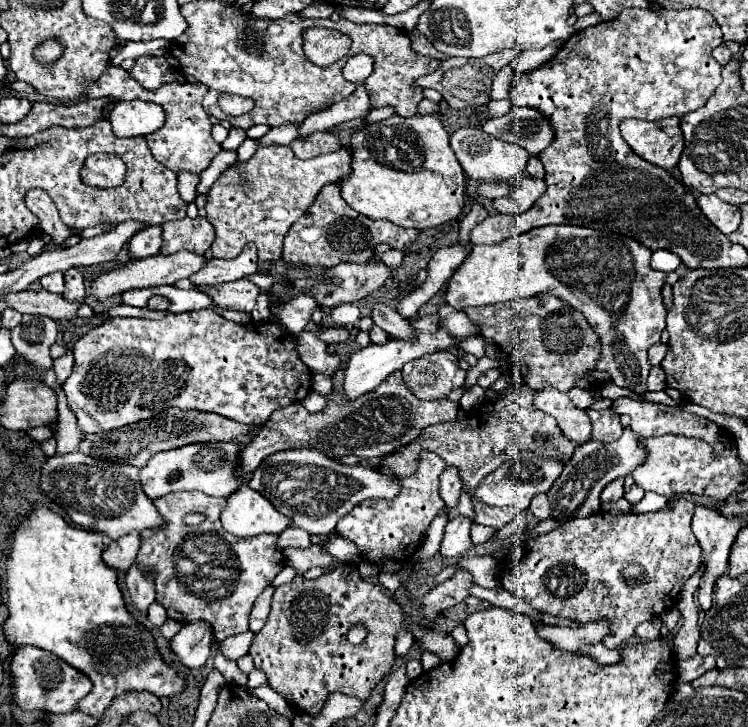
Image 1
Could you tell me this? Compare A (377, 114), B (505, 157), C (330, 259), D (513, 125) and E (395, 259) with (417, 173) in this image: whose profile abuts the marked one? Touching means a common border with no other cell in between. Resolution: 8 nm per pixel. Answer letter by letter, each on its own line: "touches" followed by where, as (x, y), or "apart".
A: touches (380, 121)
B: touches (456, 157)
C: touches (370, 217)
D: apart
E: apart

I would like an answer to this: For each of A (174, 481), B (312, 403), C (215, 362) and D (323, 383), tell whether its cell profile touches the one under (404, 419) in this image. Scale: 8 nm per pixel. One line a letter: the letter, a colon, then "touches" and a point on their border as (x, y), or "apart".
A: touches (236, 464)
B: touches (318, 411)
C: touches (278, 409)
D: touches (331, 386)

